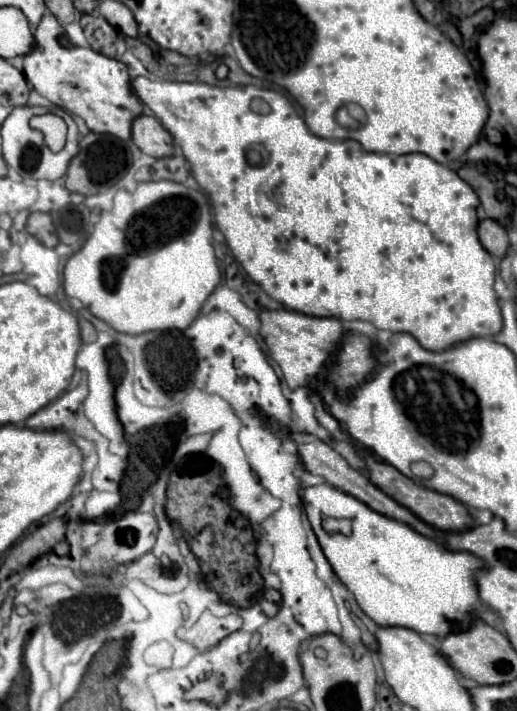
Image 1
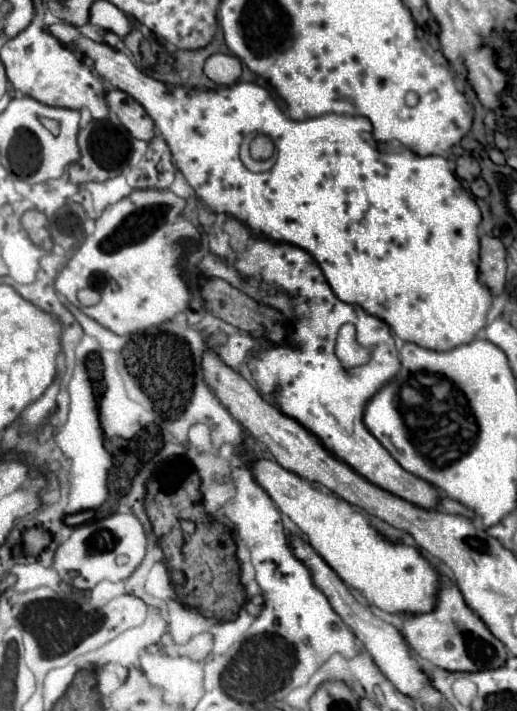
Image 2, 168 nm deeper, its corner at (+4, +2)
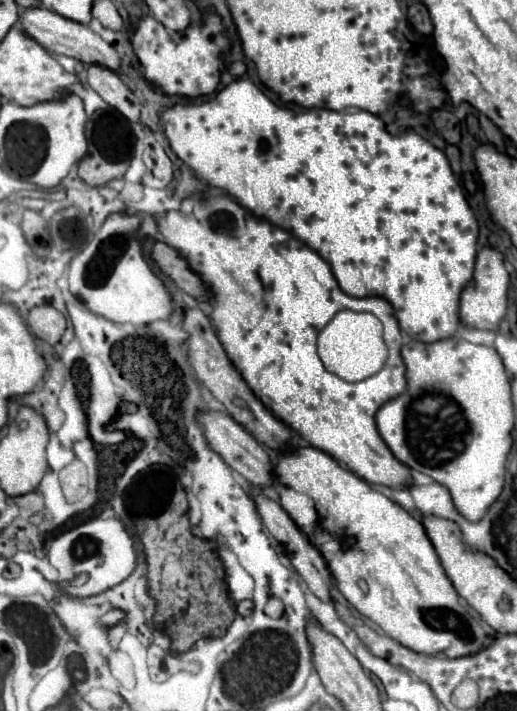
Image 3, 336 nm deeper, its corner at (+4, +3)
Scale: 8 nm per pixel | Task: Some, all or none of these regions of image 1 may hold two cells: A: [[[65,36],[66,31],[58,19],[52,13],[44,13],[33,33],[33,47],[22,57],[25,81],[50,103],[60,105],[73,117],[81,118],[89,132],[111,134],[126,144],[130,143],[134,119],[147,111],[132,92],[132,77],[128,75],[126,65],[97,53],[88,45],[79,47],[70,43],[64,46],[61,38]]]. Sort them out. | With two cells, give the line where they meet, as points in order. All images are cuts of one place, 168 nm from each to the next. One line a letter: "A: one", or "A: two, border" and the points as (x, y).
A: one

